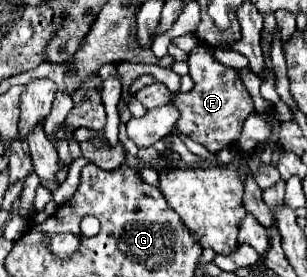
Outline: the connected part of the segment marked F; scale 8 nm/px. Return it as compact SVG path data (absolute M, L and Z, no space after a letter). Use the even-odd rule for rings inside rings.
M197 44L189 52L189 70L191 70L189 72L191 78L195 80L195 88L191 92L175 94L171 100L179 110L177 130L189 136L191 140L203 144L209 152L219 152L223 148L235 146L241 136L243 122L255 112L253 100L247 88L243 86L239 72L219 64L213 58L211 48L203 44Z

